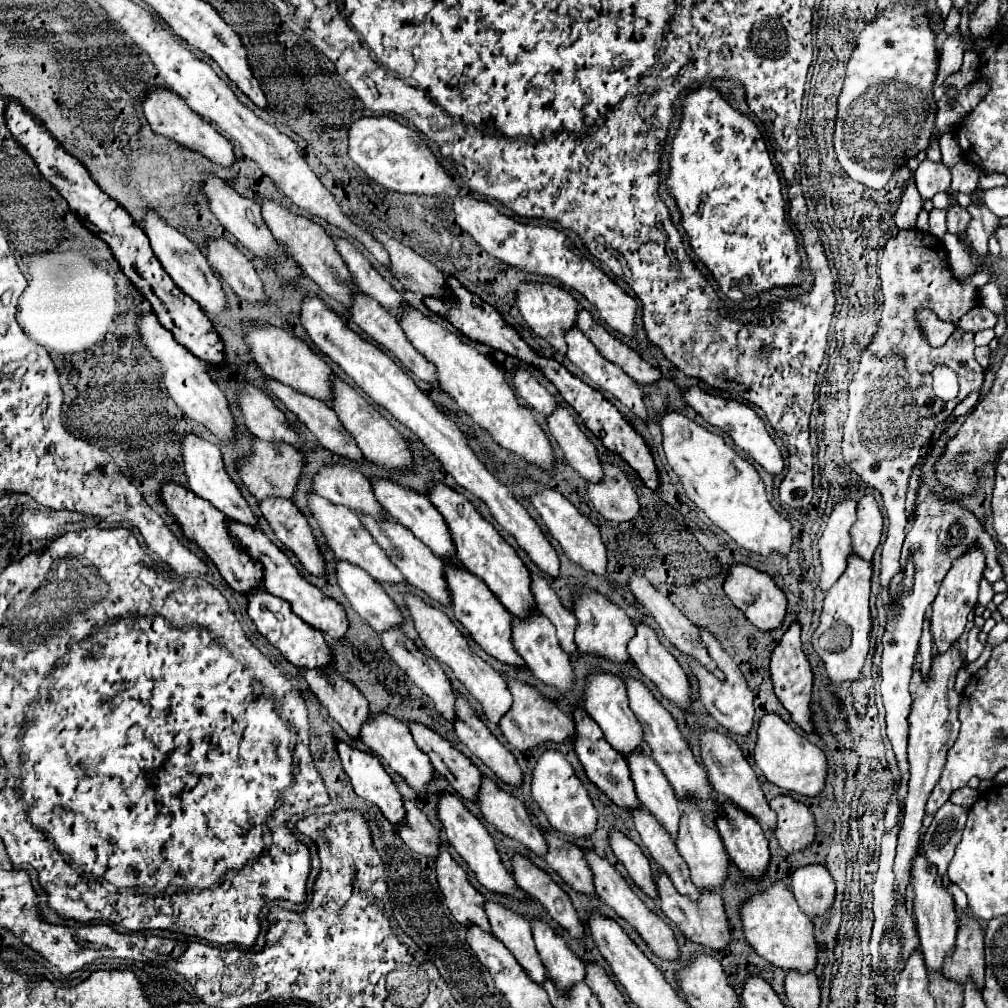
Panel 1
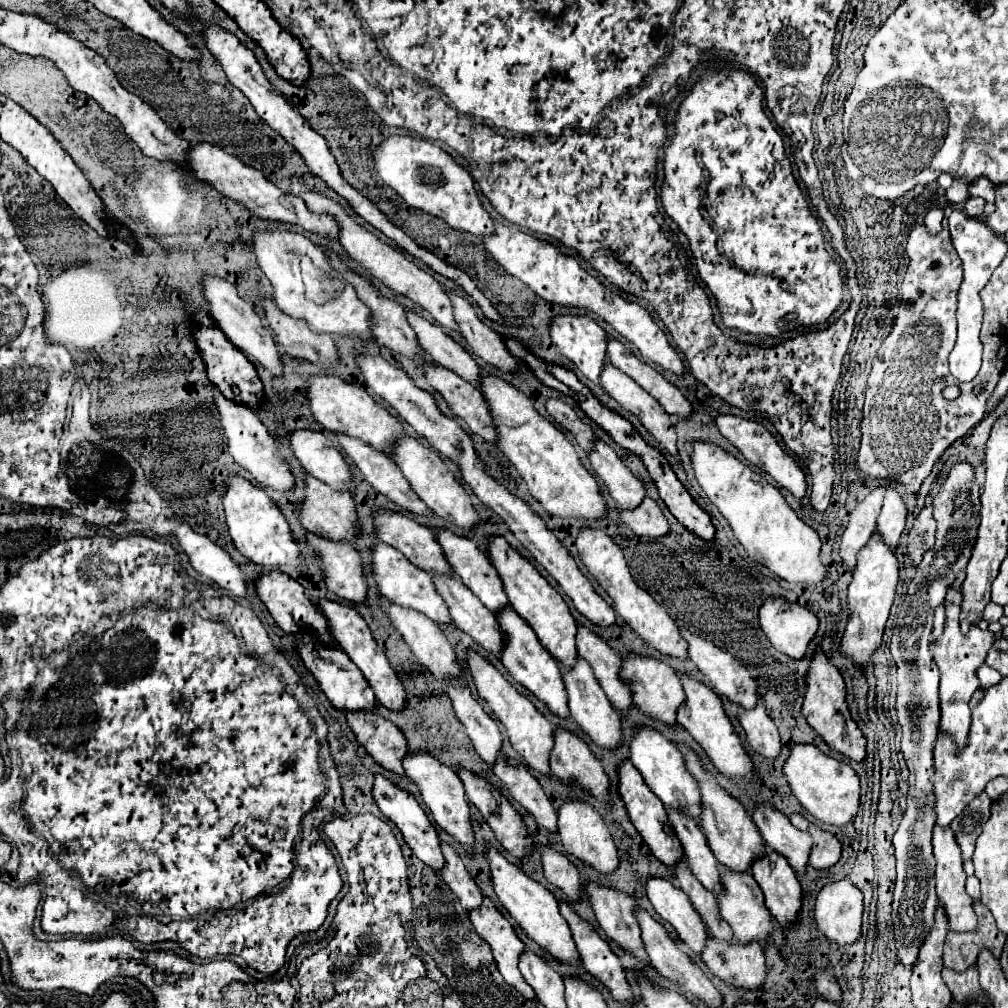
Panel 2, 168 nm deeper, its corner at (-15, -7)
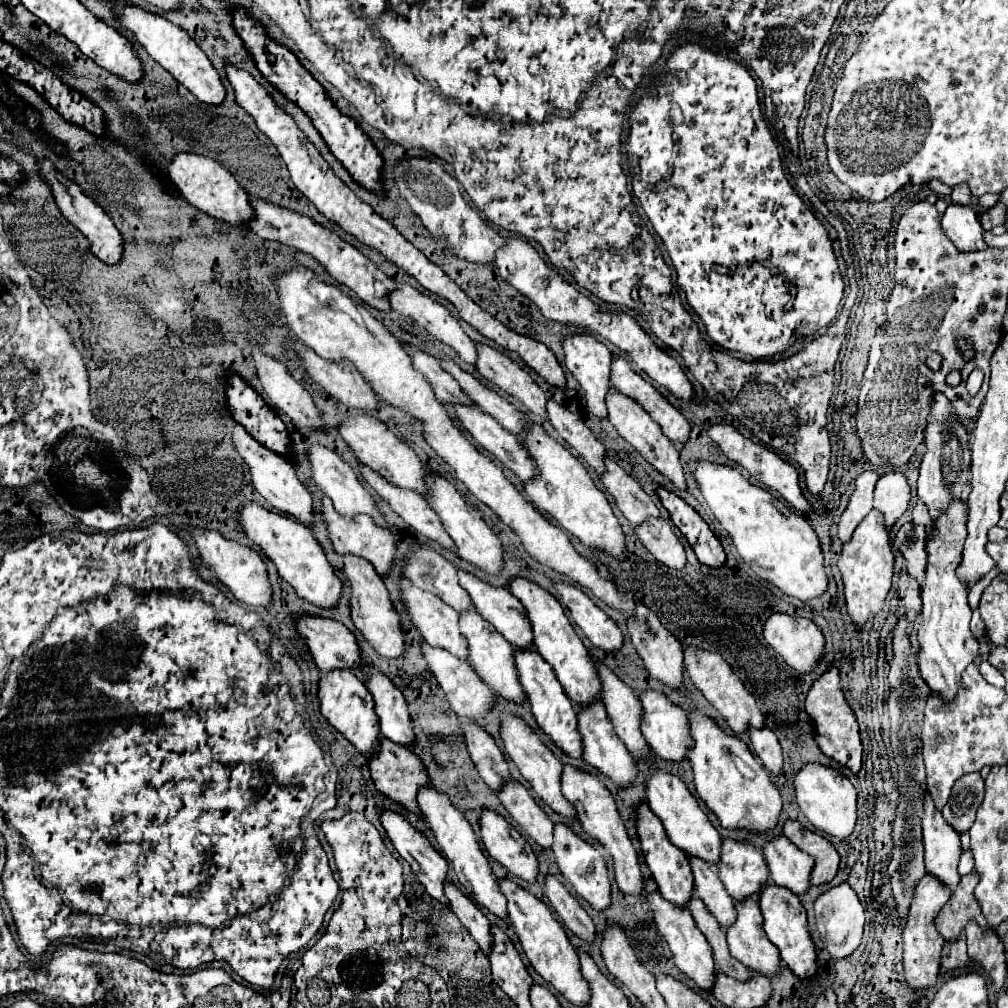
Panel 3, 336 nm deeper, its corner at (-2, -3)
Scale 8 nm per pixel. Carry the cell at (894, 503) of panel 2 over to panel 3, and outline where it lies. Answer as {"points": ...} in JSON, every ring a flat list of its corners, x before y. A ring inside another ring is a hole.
{"points":[[886,472,876,482,874,508,882,512,886,528,892,528,892,524,906,512,908,502,910,502,910,488,900,472]]}

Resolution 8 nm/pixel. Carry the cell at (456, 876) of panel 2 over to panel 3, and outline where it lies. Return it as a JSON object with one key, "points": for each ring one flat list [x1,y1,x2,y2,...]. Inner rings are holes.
{"points":[[446,880,444,884,444,894,448,898,450,910,458,916,458,920,466,926,466,930,472,934,472,938,478,942,478,946,484,950,484,954,490,952,490,922,484,918,480,906,472,902,468,896,464,896,458,886,452,880]]}

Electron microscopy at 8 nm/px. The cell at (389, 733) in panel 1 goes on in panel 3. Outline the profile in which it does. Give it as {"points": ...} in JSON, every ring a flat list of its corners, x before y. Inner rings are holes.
{"points":[[426,784,418,790,418,808,420,808,426,824,432,828,436,842,440,844,440,848,444,852,444,858,452,866,452,870,454,870,458,882,464,886,464,890,478,904,488,908,492,914,506,918,506,898,502,896,502,892,496,886,496,876,490,870,490,864,476,840,472,826,468,824,464,814,458,812,458,808,454,808,454,804,450,804,450,796,446,796,446,792,438,792,438,788,434,788,432,784]]}

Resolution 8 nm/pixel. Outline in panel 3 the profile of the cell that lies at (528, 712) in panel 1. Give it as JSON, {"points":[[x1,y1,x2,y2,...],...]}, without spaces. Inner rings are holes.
{"points":[[564,764,562,768,562,776,560,776,560,786,562,786,562,794,564,798,576,808,578,818,584,826,584,830,594,836,612,856,614,860,614,872,616,872,616,884,624,894,644,894,644,880,640,874,640,866,638,866,638,854,626,834,624,822,616,810,616,802,612,798,612,794,608,792,608,788,600,782,600,778,596,774,578,770,570,764]]}

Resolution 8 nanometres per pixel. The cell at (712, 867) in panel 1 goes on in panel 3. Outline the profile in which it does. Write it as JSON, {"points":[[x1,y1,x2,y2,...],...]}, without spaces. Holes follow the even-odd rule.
{"points":[[746,900,746,904,736,902,736,912,736,922,724,930,730,954,746,968,766,976,776,974,780,968,780,954,762,928,762,914,756,900]]}

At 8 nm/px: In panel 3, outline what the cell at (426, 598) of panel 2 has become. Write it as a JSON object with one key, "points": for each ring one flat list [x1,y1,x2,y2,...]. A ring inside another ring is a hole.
{"points":[[400,576,398,580,400,586,400,594,402,594,402,604,406,608,406,614,410,616,412,624,416,626,416,630,426,636,428,644,446,648,448,652,452,652,454,656,468,660,468,650,466,650,466,640,460,636,458,630,458,612,454,612,454,608,450,608,446,602,442,602,438,596,434,596,432,592,424,592,420,588,414,588,414,584,410,584,408,578]]}

